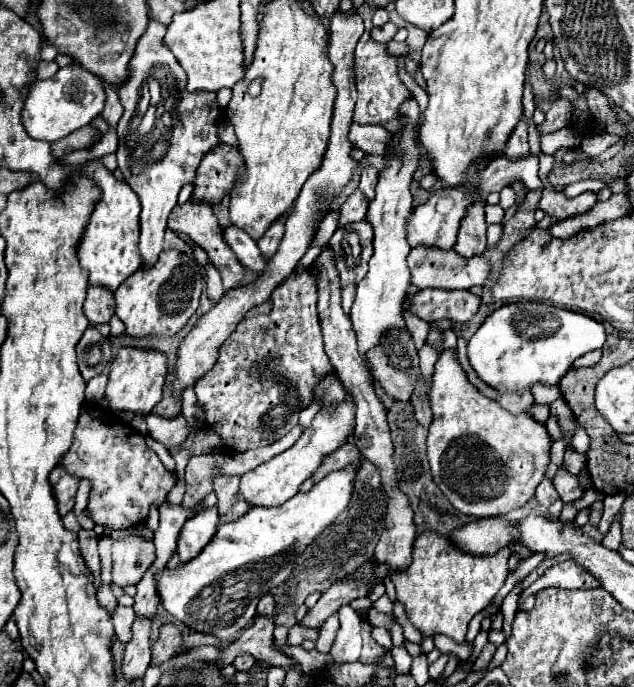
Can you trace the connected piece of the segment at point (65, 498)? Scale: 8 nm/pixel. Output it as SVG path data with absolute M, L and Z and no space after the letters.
M57 465L51 471L49 481L53 485L53 493L55 493L55 499L57 499L57 507L59 507L59 513L63 517L75 505L75 493L77 493L79 481L77 481L77 477L69 477L69 473L65 473L65 469L61 469L61 465Z

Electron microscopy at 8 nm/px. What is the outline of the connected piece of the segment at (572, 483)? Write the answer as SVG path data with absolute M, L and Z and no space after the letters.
M563 467L557 469L557 473L553 477L553 485L555 485L563 503L569 503L569 501L575 501L575 499L583 497L583 489L579 487L579 481L575 479L573 473L569 473Z

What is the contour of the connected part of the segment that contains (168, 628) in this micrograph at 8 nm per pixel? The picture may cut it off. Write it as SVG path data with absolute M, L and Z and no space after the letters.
M173 623L163 625L161 633L159 633L159 641L151 647L151 653L153 653L151 663L163 663L179 651L181 651L181 633L179 633L179 629Z

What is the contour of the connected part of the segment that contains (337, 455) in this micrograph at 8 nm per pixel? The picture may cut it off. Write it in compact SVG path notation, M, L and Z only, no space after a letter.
M347 443L347 445L339 447L337 451L333 451L329 457L323 459L321 467L313 473L313 481L317 483L317 481L321 481L321 477L325 477L329 471L337 471L337 469L341 469L341 467L345 467L345 465L349 465L349 463L357 463L357 461L361 461L361 455L357 453L357 447L351 445L351 443Z

